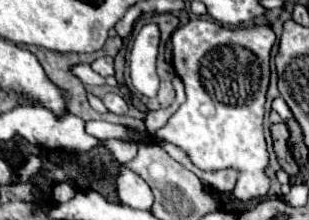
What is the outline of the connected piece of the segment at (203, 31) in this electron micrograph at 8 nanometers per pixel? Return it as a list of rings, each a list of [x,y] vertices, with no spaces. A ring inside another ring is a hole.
[[[191,19],[171,35],[173,43],[173,69],[185,83],[187,101],[171,115],[167,125],[155,133],[139,133],[131,127],[87,121],[87,133],[97,139],[121,141],[169,141],[181,147],[195,167],[203,171],[235,169],[239,173],[233,195],[239,201],[249,201],[267,195],[271,187],[265,169],[269,165],[269,151],[263,133],[265,97],[269,89],[269,57],[275,45],[275,33],[269,25],[249,29],[223,29],[219,23],[205,19]],[[233,45],[233,47],[225,47]]]

